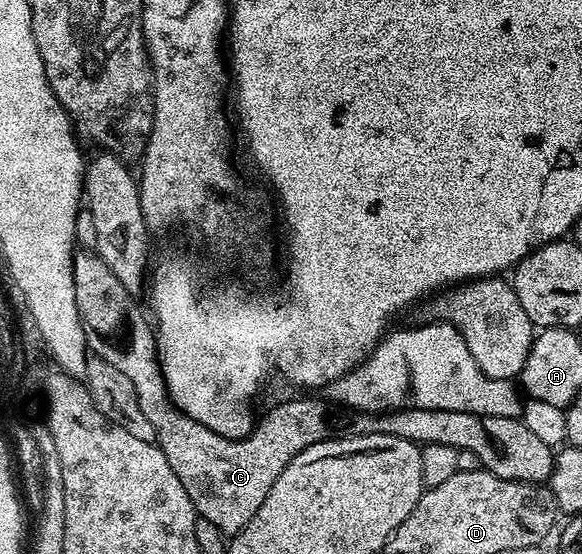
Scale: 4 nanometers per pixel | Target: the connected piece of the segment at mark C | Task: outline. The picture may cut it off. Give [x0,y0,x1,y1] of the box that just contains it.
[73,249,554,536]

